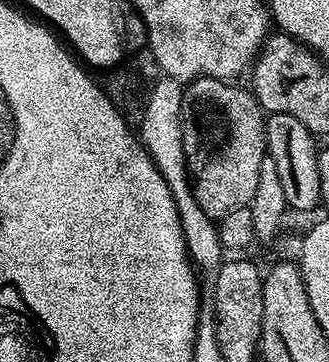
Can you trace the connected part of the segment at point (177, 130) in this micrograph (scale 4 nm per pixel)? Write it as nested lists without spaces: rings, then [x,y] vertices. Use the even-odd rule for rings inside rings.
[[[163,76],[156,80],[147,99],[145,114],[142,120],[138,121],[137,135],[173,194],[191,263],[195,265],[198,275],[204,281],[207,279],[207,282],[211,282],[219,273],[219,265],[225,259],[225,249],[219,240],[216,221],[211,220],[209,214],[205,214],[205,210],[201,210],[191,187],[189,165],[183,145],[183,89],[184,85],[171,76]]]

